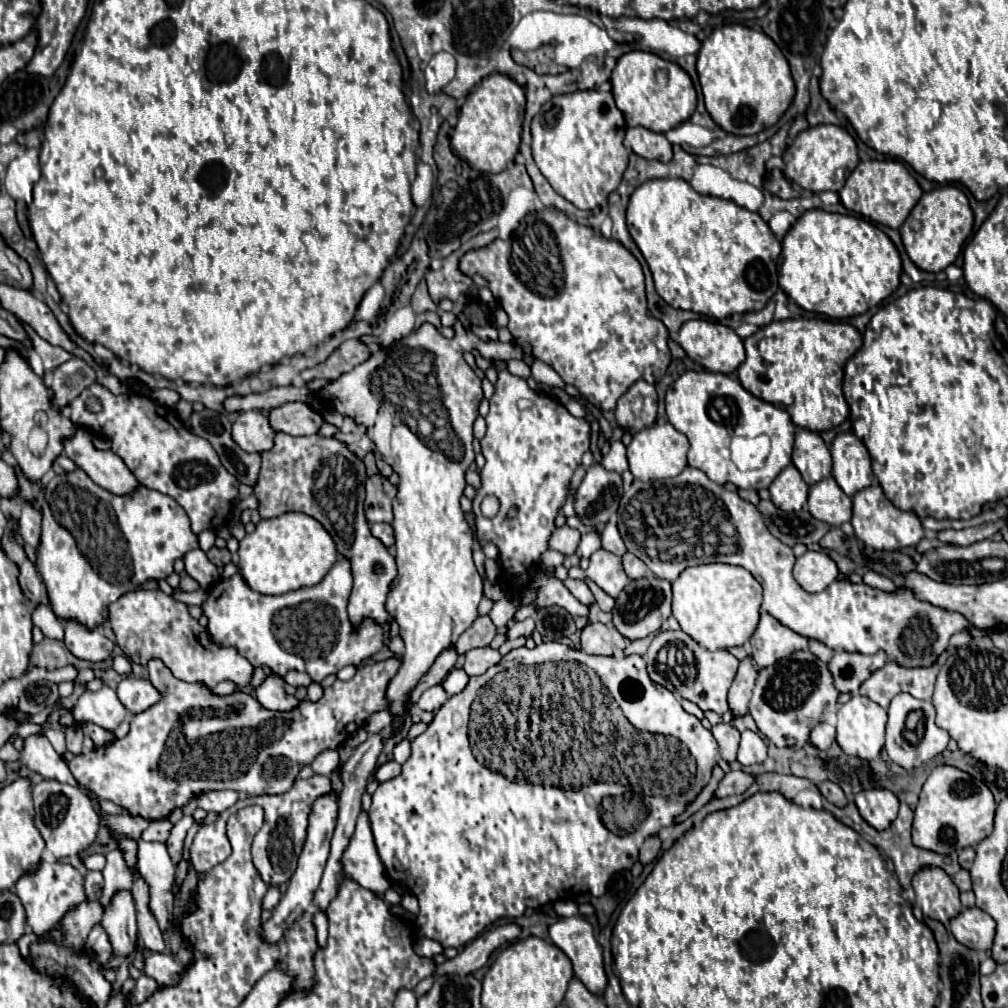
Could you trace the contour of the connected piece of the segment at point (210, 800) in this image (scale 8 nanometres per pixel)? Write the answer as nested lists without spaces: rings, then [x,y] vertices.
[[[209,791],[205,795],[195,797],[189,805],[183,807],[185,815],[191,815],[197,807],[203,807],[205,811],[217,811],[223,813],[229,807],[233,807],[239,801],[239,793],[237,791]]]

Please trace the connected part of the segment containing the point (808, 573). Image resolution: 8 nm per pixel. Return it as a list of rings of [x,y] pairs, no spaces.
[[[807,551],[805,555],[797,557],[793,575],[805,591],[817,593],[817,591],[823,591],[829,583],[833,583],[837,579],[839,569],[827,553]]]

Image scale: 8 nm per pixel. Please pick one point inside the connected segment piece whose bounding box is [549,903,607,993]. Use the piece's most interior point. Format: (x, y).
(574, 936)

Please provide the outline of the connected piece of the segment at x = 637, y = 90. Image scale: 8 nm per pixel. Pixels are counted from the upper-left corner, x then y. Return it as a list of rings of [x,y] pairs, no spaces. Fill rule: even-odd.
[[[631,51],[619,57],[611,75],[611,85],[615,103],[623,113],[627,127],[641,125],[655,133],[667,133],[679,123],[689,121],[697,105],[697,93],[691,77],[677,63],[645,51]]]

